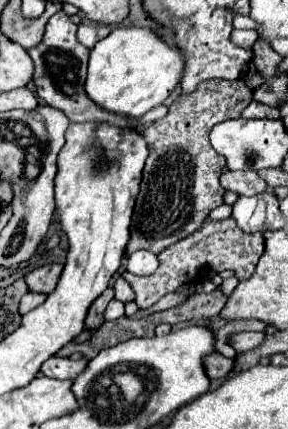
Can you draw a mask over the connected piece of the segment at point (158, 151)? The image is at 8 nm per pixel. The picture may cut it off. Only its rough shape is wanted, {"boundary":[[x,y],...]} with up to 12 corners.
{"boundary":[[206,79],[144,129],[126,253],[164,251],[222,203],[208,133],[252,89]]}

